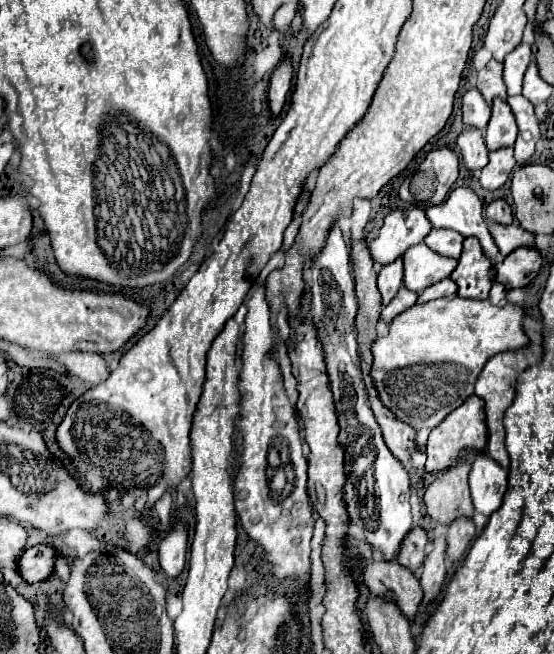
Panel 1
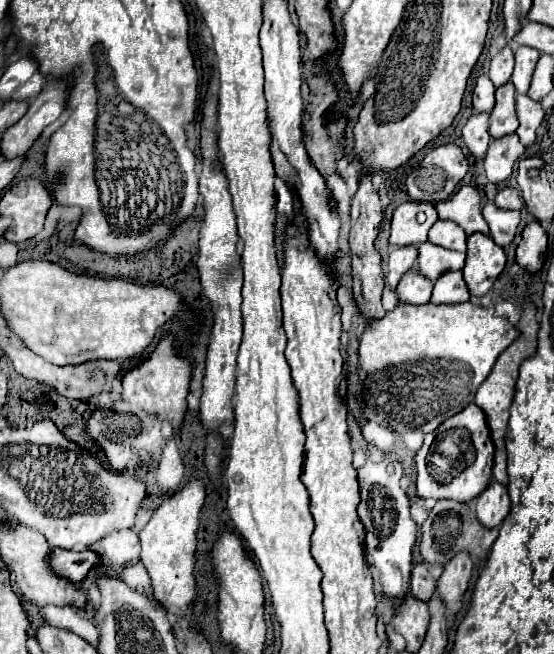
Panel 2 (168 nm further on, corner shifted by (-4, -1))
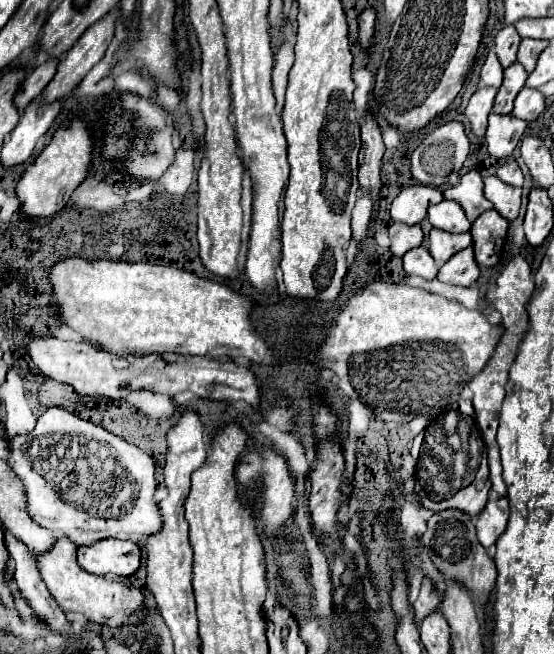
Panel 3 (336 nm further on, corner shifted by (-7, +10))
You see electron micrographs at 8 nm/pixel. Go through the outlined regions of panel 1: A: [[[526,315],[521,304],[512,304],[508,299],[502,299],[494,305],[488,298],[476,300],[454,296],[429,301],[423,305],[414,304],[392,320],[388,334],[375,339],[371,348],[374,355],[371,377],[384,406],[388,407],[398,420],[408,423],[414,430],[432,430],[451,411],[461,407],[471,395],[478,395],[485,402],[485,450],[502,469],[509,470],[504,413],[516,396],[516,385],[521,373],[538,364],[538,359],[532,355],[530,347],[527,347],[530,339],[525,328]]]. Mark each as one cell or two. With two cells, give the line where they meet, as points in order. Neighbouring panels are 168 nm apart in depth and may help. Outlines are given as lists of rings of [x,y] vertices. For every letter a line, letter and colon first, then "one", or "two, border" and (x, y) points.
A: two, border (526, 346), (517, 350), (505, 350), (492, 356), (477, 377), (474, 384), (475, 393)

